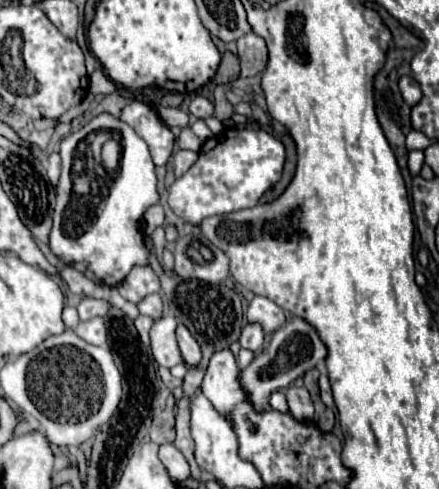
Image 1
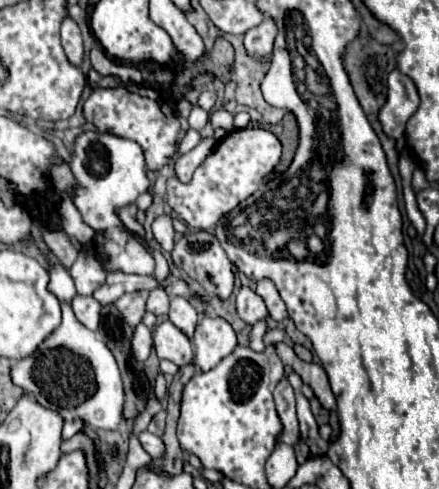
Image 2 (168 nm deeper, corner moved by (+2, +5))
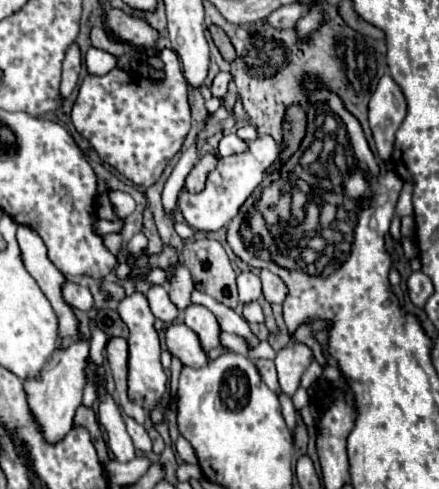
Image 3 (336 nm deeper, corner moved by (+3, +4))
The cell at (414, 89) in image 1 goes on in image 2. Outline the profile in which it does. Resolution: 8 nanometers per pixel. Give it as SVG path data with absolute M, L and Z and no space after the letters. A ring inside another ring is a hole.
M392 70L388 76L386 104L378 112L378 120L382 124L384 134L400 142L404 136L406 120L416 112L418 102L420 98L414 82L400 70Z

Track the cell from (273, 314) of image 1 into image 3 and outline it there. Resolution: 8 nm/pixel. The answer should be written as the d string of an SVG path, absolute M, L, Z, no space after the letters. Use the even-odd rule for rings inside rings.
M267 269L261 271L261 281L263 281L263 295L265 295L265 299L271 305L273 303L283 303L285 293L287 293L285 283L277 275L273 275L271 271L267 271Z

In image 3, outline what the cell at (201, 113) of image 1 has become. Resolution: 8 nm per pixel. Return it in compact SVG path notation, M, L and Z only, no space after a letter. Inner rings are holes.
M221 71L221 73L213 79L213 83L211 83L211 95L221 99L221 97L227 93L227 85L229 85L231 79L233 79L233 77L231 77L229 73L223 73L223 71Z

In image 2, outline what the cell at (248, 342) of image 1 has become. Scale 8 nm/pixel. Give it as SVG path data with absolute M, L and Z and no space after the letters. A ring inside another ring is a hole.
M242 286L240 292L238 292L238 296L236 296L236 310L238 310L238 316L244 322L248 322L248 324L256 324L258 320L268 316L264 300L248 286Z

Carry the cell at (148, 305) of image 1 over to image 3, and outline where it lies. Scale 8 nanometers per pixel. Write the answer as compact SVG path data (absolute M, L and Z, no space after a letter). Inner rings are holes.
M153 285L149 289L149 293L147 293L147 301L149 301L149 307L151 307L153 315L157 319L161 319L163 323L173 323L179 317L179 311L169 301L169 295L167 295L167 289L165 287Z

